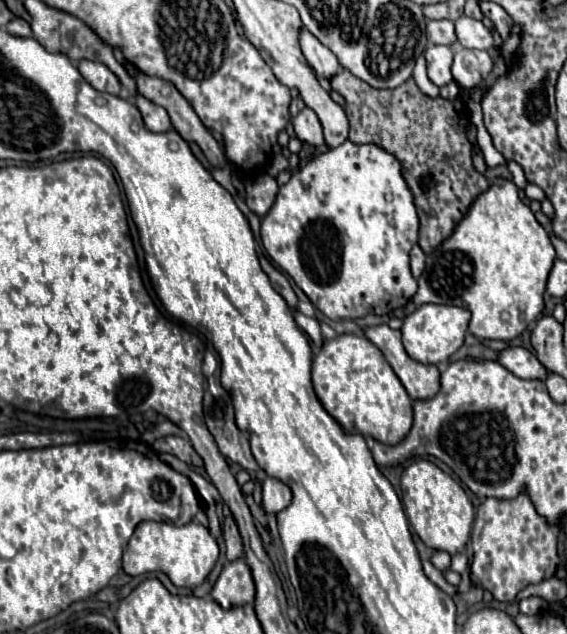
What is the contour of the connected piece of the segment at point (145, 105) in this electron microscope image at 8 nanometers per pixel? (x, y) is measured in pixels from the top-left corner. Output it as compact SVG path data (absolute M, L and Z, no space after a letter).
M141 94L137 96L137 108L141 110L141 116L143 116L143 122L145 126L151 130L151 132L167 132L171 130L171 120L169 120L169 114L163 106L157 106L153 104L151 100L143 98Z

